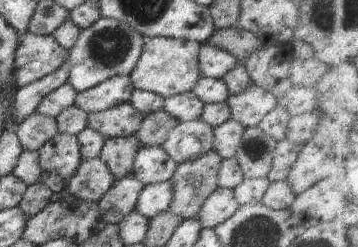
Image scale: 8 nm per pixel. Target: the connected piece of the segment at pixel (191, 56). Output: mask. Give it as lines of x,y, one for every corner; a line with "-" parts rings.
144,36
142,54
140,54
134,70
129,74
133,88
139,91
150,91
164,98
190,92
201,77
199,50
198,42

